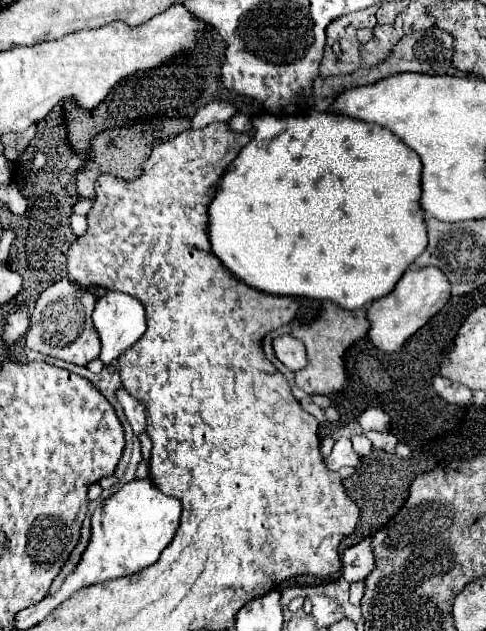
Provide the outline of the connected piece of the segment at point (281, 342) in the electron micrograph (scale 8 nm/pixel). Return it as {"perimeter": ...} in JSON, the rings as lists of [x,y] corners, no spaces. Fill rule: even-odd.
{"perimeter":[[[281,335],[273,339],[273,349],[277,359],[291,371],[299,371],[307,365],[307,357],[305,357],[305,345],[301,341],[297,341],[291,335]]]}

